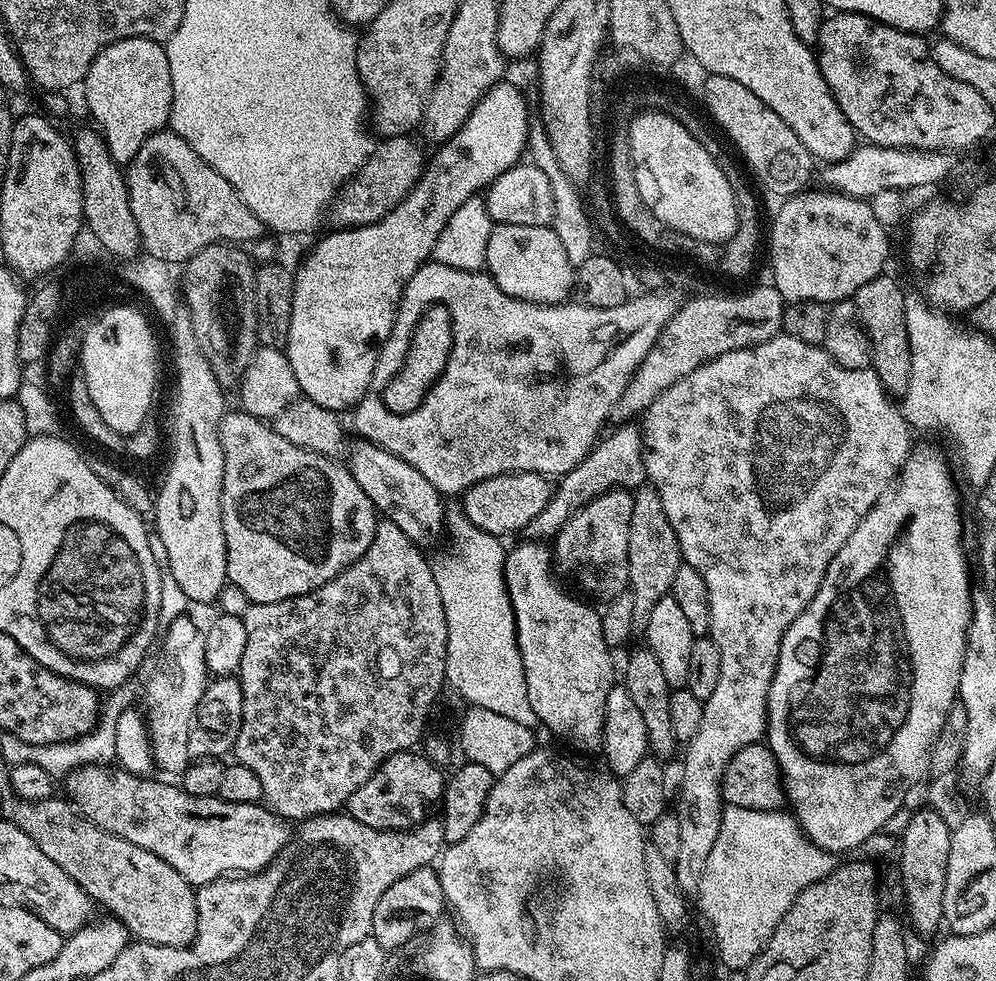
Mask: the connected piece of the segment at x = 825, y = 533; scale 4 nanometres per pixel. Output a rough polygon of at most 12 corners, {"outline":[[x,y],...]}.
{"outline":[[781,334],[642,417],[710,598],[676,877],[768,727],[788,627],[914,447],[871,368]]}

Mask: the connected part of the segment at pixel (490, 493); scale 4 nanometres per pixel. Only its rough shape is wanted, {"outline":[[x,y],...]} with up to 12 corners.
{"outline":[[507,472],[462,493],[478,530],[523,533],[551,498],[541,472]]}

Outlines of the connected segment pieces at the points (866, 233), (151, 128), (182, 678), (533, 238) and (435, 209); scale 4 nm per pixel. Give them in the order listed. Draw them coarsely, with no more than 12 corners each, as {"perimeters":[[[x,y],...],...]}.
{"perimeters":[[[801,190],[772,220],[771,283],[831,306],[885,271],[867,199]],[[106,46],[83,78],[88,112],[127,166],[172,119],[167,47]],[[189,615],[163,633],[143,701],[155,767],[183,775],[210,673]],[[493,223],[487,275],[502,294],[563,304],[574,265],[549,226]],[[495,84],[386,218],[294,272],[286,349],[337,414],[372,386],[406,282],[462,202],[521,163]]]}

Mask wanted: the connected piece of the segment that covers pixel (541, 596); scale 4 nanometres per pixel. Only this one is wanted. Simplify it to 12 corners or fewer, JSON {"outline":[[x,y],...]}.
{"outline":[[531,538],[507,549],[526,694],[541,725],[592,752],[613,653],[601,613]]}

